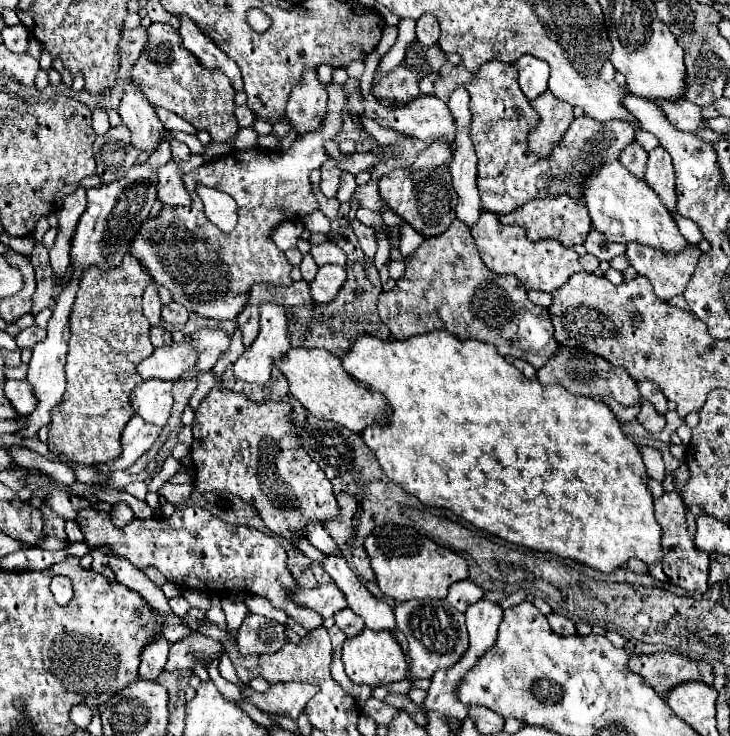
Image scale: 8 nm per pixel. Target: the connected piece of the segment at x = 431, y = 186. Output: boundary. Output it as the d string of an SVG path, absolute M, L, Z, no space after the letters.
M441 165L439 169L423 169L421 173L415 173L411 169L395 169L379 179L379 193L387 201L387 205L423 237L443 233L455 219L457 193L451 185L447 165Z

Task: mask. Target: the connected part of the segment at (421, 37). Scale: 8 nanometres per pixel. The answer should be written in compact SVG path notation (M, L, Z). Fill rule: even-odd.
M423 15L417 21L417 41L423 47L433 47L439 39L439 23L433 15Z

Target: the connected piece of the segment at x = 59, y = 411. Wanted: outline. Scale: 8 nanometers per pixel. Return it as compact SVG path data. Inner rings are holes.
M129 255L121 265L111 267L107 271L91 265L87 273L83 273L79 281L79 291L73 303L73 311L69 317L71 323L71 339L69 353L65 363L67 389L63 401L51 411L51 429L49 429L49 447L55 453L65 455L73 463L105 463L121 455L119 437L127 421L135 415L131 409L131 391L141 383L137 373L137 363L153 353L153 345L149 341L149 321L141 313L143 289L147 289L147 281L151 277L143 271L141 263Z

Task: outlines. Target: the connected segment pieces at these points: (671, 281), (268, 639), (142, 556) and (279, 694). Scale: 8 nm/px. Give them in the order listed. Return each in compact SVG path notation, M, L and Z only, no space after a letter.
M631 243L625 255L637 273L653 283L655 295L669 301L685 291L703 251L699 245L691 245L687 253L659 253L659 249L651 249L649 245Z
M251 613L241 623L237 635L237 647L241 655L275 653L285 645L285 641L285 627L281 623Z
M89 507L79 513L79 525L91 549L95 545L109 545L137 569L149 565L157 567L167 581L175 583L179 589L199 589L207 591L209 595L231 595L235 591L261 595L307 631L323 625L323 617L319 617L313 609L295 605L295 601L287 597L287 589L299 585L287 569L287 553L283 545L273 535L253 527L229 525L201 507L177 507L167 519L133 519L129 525L125 525L125 529L115 527L109 513Z
M275 683L265 693L255 693L249 685L243 685L241 693L245 701L253 703L265 713L297 719L307 701L317 693L317 687L307 683Z

